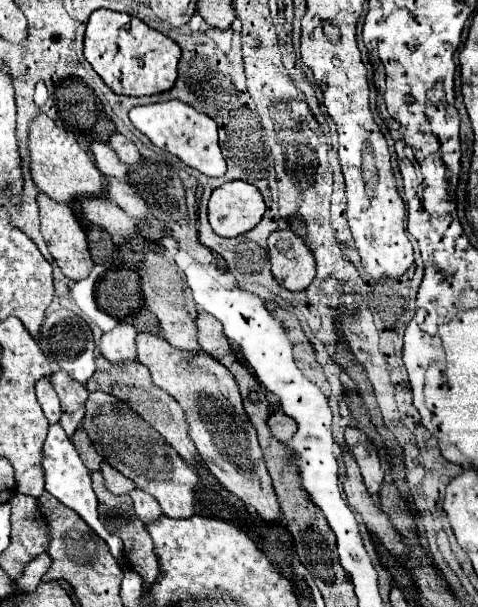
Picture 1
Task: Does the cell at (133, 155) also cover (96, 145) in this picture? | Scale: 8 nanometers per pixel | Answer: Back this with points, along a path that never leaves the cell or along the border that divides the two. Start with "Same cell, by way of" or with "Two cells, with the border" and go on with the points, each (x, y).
Two cells, with the border (108, 143), (109, 146), (115, 151), (115, 154), (117, 154), (117, 156), (119, 157), (119, 160), (128, 165)

